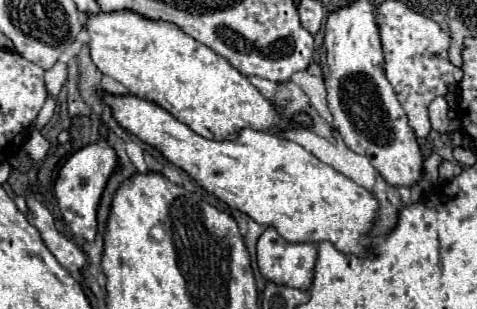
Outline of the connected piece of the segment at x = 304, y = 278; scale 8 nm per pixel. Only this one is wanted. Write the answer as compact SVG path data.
M266 229L258 239L256 261L258 261L258 269L260 269L264 279L274 281L278 285L288 285L288 287L308 291L312 285L312 271L316 265L316 245L312 245L312 243L290 243L290 241L282 239L274 229Z

